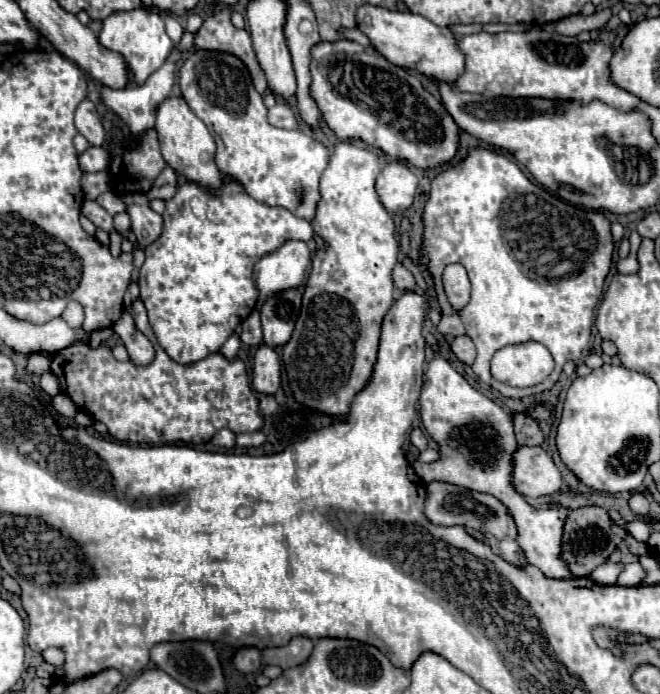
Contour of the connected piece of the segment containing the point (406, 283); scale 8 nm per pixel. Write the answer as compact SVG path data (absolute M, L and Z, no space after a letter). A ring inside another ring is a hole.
M397 263L397 265L393 267L393 283L395 283L395 287L401 289L401 291L411 291L411 289L415 289L415 279L413 279L413 275L411 275L401 263Z

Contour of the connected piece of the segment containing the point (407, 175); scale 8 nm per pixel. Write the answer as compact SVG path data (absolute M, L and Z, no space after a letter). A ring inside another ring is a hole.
M391 161L379 173L375 189L377 189L381 205L391 215L401 215L413 203L415 189L417 189L417 177L403 163Z

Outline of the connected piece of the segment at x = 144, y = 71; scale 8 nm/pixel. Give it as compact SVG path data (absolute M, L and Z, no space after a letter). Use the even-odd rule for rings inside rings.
M133 9L133 11L121 11L113 13L103 21L103 29L99 33L99 43L115 51L123 57L127 69L129 69L129 87L139 87L147 81L151 73L155 73L171 55L173 51L173 41L165 33L165 25L159 13L145 11L145 9Z

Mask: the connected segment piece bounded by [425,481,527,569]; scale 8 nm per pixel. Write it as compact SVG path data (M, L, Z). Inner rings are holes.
M427 483L427 505L425 505L425 513L427 517L435 523L435 525L463 525L463 527L473 527L475 531L479 531L485 541L489 543L489 547L493 549L495 555L503 557L505 561L509 561L515 567L525 567L525 555L523 549L517 543L517 525L509 513L509 509L497 501L491 495L485 493L473 493L469 489L451 485L451 483Z

